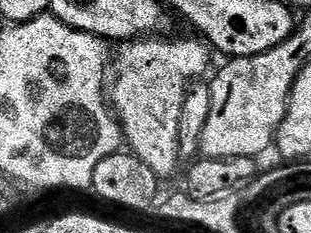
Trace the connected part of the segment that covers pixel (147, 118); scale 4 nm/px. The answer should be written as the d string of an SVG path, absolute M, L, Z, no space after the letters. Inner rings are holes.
M156 35L126 42L115 65L119 72L115 86L109 89L109 101L126 144L131 144L130 152L161 179L167 179L175 168L180 168L177 123L181 123L181 103L185 103L193 79L202 78L199 76L213 58L212 50L202 40L192 37L166 41L166 36Z

